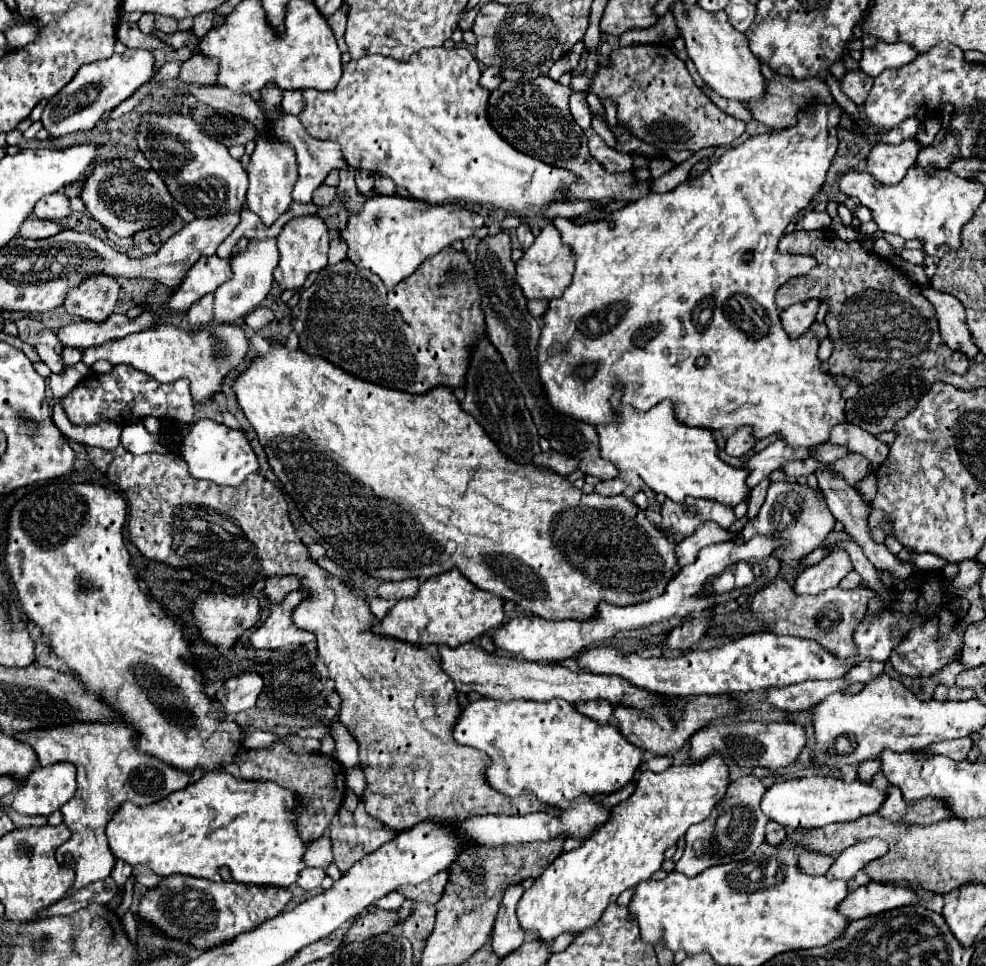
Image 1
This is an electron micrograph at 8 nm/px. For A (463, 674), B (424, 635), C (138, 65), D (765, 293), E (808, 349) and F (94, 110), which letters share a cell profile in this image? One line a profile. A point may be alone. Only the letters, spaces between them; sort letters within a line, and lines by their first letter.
A
B
C F
D E

